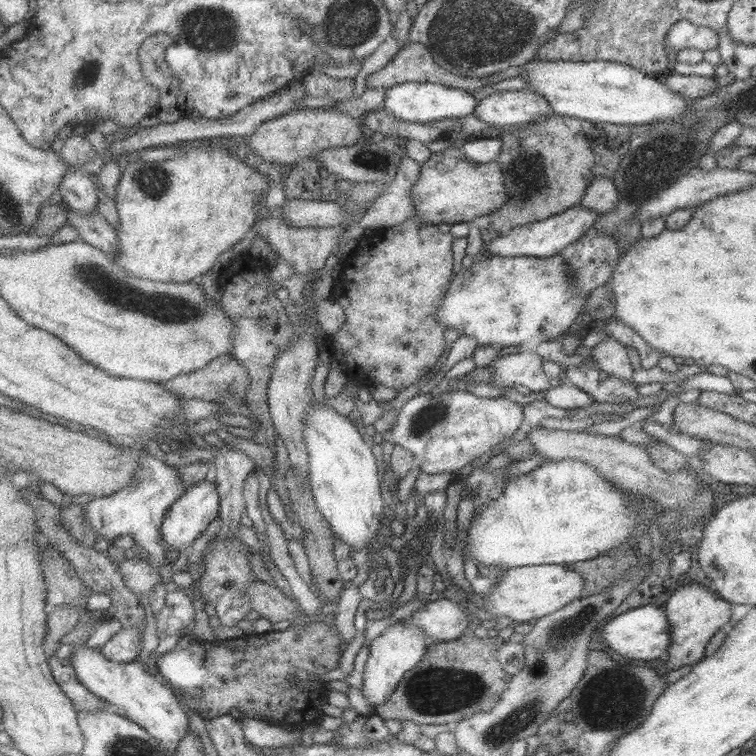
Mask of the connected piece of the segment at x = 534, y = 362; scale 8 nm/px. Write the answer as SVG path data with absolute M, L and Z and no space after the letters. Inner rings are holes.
M532 348L523 352L504 355L492 365L493 384L524 386L531 392L546 390L564 383L564 378L548 377L542 369L543 359Z

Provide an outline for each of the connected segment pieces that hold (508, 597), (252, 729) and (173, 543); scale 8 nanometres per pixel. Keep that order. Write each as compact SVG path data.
M530 565L511 568L500 581L491 596L480 598L480 604L493 615L506 616L515 624L528 622L532 618L542 618L560 611L567 604L584 595L585 578L581 573L570 570L565 565Z
M259 719L243 722L249 745L261 750L271 751L288 745L297 745L304 738L303 726L293 732L288 732L280 725L268 723Z
M203 480L190 487L186 494L174 504L172 511L168 513L163 528L165 545L169 552L175 556L180 552L188 551L202 535L205 530L218 519L221 518L221 492L219 482L216 480Z

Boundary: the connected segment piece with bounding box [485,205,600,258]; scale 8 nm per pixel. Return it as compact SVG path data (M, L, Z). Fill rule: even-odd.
M581 205L570 207L561 213L549 216L549 219L518 226L518 228L515 228L507 236L501 235L497 239L490 241L487 244L485 252L494 257L532 256L537 258L548 258L556 256L559 255L561 250L576 244L578 240L582 239L587 231L594 226L594 222L598 220L599 216L600 214L597 214L597 212L590 210L589 208L583 208Z

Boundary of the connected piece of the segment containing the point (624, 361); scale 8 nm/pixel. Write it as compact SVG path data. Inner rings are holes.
M609 336L595 345L591 351L591 357L607 375L619 376L620 380L634 383L631 380L634 369L626 347L619 340Z

